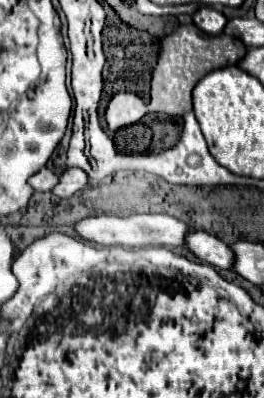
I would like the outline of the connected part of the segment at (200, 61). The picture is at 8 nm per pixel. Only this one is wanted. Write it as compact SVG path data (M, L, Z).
M185 25L173 31L169 37L161 41L159 61L153 69L151 79L151 101L149 111L165 113L165 115L183 115L193 111L191 91L193 87L211 71L237 65L247 53L247 47L239 39L231 39L229 35L207 35L199 31L195 25Z

